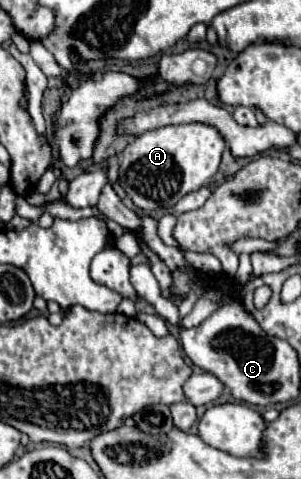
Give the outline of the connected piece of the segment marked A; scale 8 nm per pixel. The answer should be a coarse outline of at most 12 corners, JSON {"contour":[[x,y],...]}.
{"contour":[[161,126],[123,150],[119,184],[145,212],[205,186],[225,140]]}

